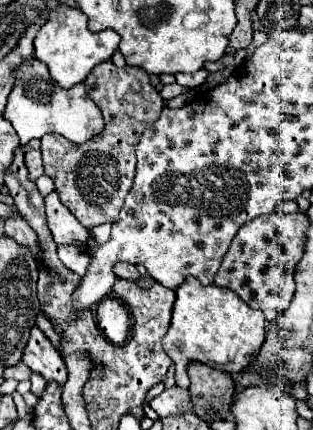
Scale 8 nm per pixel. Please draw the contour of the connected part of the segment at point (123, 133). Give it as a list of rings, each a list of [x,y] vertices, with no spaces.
[[[113,61],[99,63],[85,79],[87,95],[103,111],[105,129],[83,145],[67,141],[63,135],[45,135],[41,139],[45,175],[55,181],[55,191],[61,203],[77,217],[83,227],[95,227],[105,221],[115,221],[135,177],[135,147],[143,129],[153,123],[163,101],[151,85],[145,69],[117,67]]]

